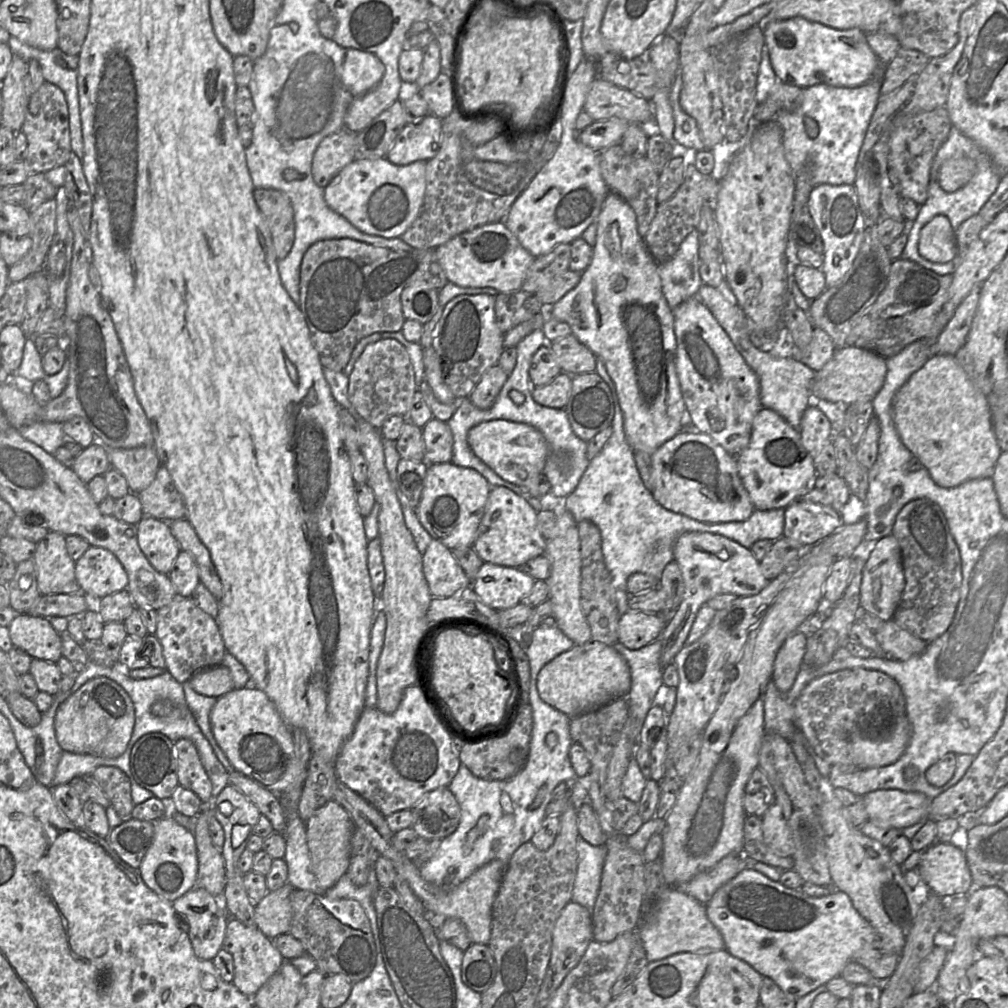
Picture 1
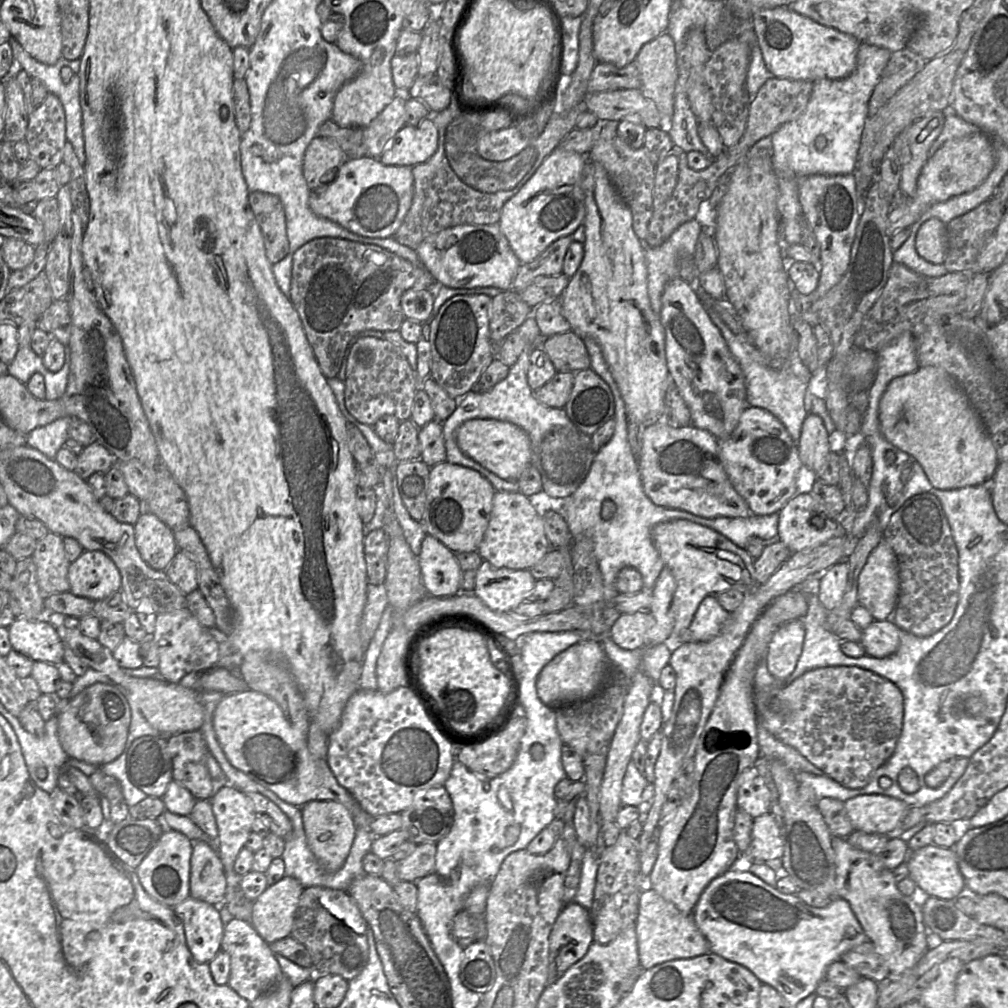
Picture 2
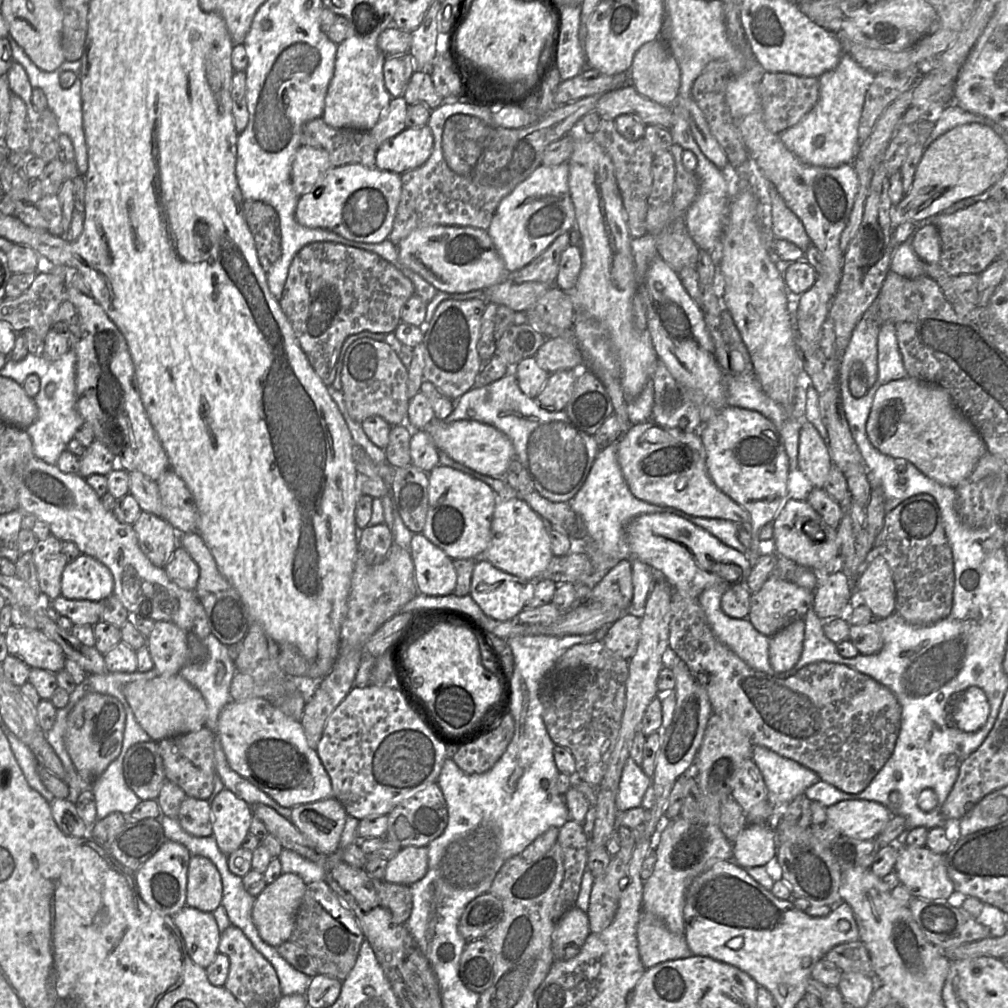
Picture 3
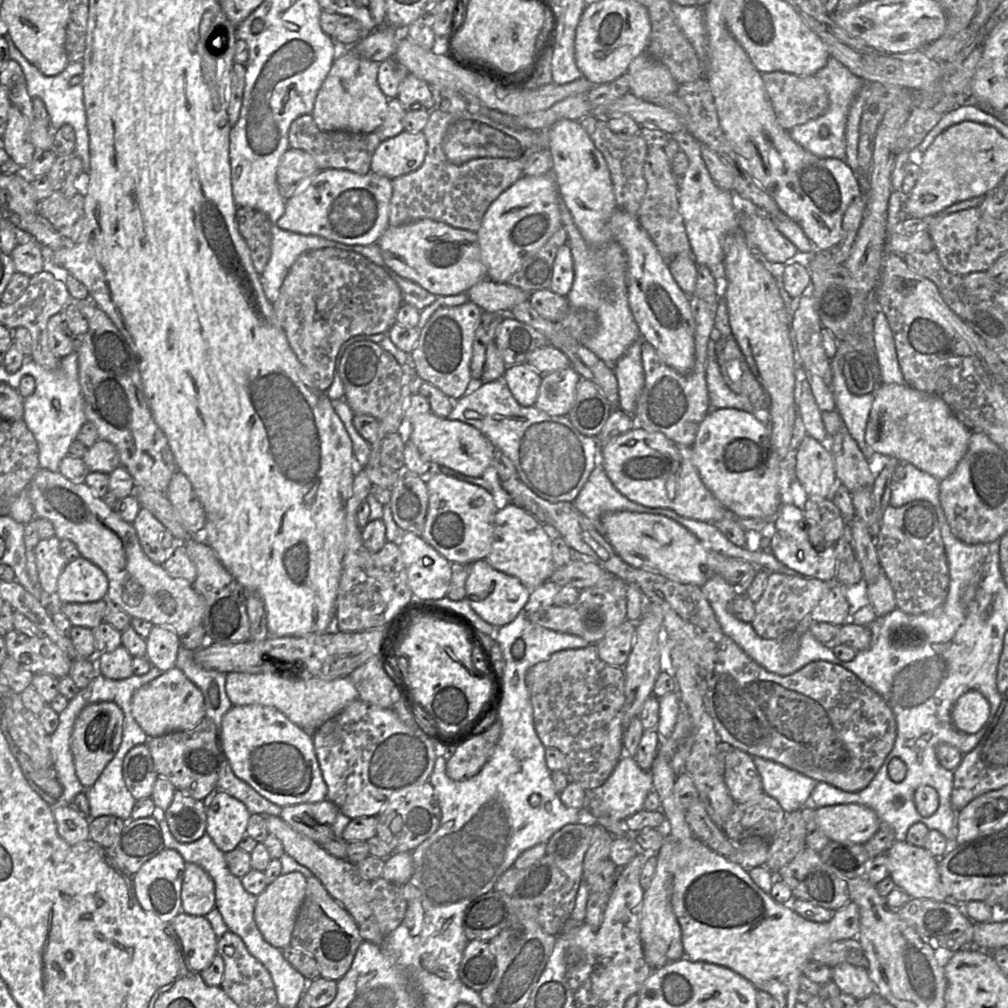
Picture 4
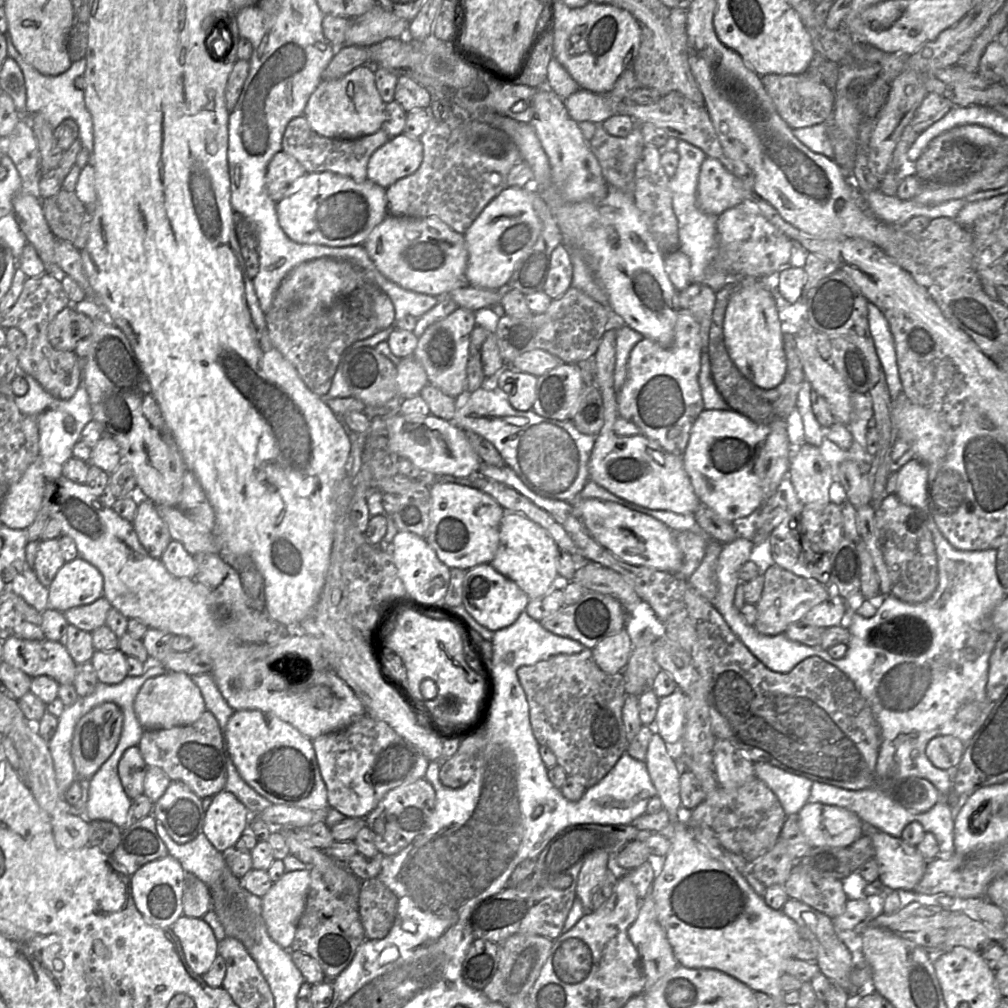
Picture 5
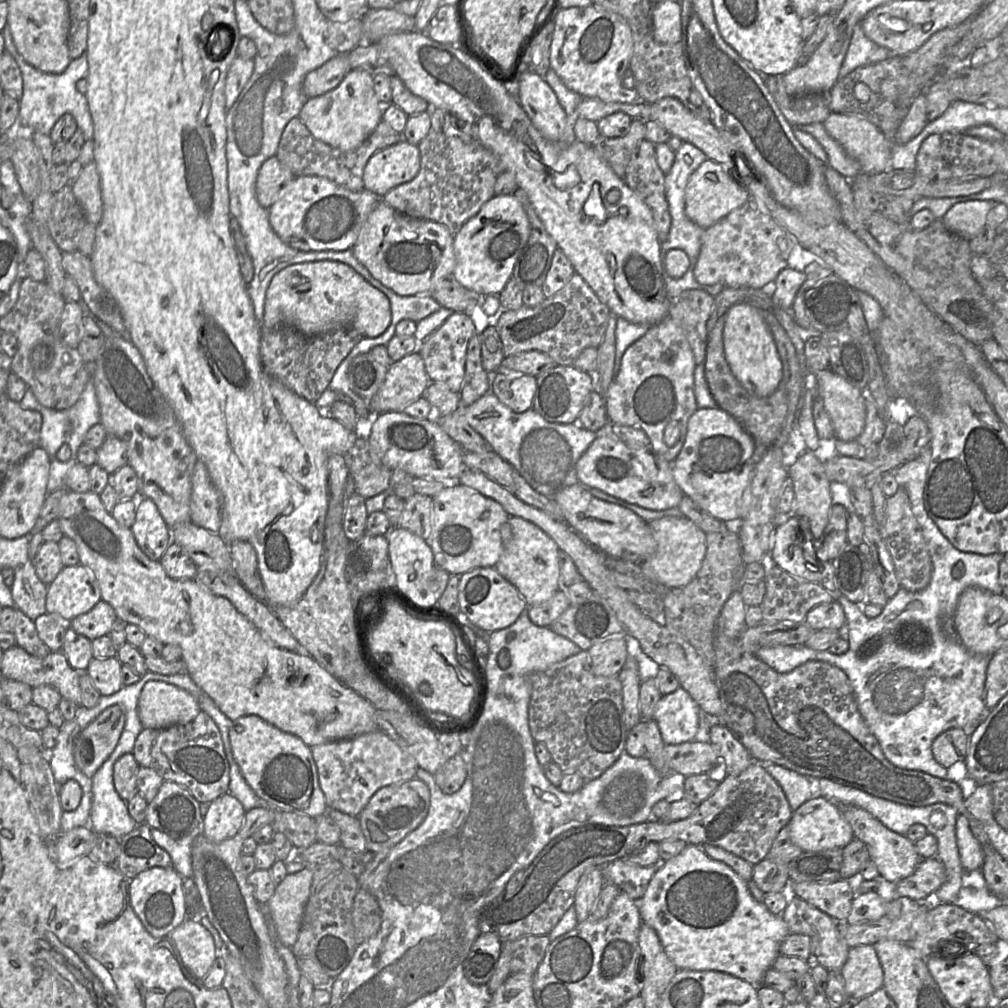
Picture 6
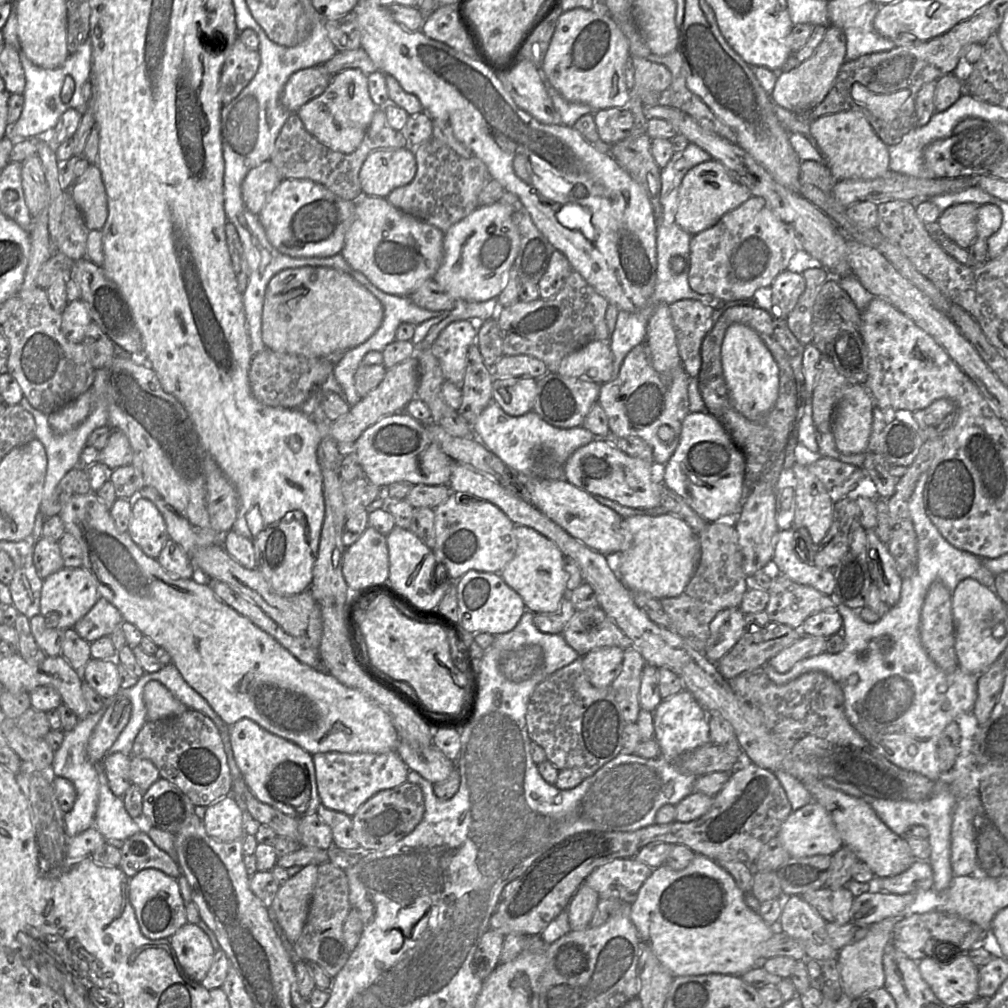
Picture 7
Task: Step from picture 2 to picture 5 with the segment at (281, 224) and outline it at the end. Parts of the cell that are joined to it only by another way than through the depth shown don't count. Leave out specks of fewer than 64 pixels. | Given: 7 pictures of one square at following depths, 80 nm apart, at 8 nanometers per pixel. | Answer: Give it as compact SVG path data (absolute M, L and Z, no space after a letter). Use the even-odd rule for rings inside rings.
M233 212L233 225L240 246L247 276L253 280L259 272L258 237L251 221Z

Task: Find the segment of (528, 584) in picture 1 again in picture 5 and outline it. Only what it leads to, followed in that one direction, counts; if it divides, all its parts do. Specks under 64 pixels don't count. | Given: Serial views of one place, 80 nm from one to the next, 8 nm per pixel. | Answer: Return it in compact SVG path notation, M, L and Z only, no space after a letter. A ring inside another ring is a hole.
M481 564L466 571L462 605L476 622L492 632L511 626L526 610L529 602L527 594L514 581L497 572L491 564Z

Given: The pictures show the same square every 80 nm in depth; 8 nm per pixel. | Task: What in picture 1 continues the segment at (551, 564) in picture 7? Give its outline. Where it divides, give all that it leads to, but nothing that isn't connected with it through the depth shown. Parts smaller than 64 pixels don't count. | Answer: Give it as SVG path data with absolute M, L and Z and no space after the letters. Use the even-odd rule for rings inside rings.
M504 486L491 487L473 543L483 562L521 568L527 561L544 554L545 547L546 540L538 529L537 511L525 497Z

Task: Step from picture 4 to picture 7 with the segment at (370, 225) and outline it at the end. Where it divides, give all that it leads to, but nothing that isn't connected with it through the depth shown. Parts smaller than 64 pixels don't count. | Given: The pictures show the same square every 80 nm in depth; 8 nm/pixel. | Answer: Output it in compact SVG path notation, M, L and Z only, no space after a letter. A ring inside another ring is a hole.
M283 179L258 214L270 244L294 258L326 258L341 253L355 201L346 201L306 179Z

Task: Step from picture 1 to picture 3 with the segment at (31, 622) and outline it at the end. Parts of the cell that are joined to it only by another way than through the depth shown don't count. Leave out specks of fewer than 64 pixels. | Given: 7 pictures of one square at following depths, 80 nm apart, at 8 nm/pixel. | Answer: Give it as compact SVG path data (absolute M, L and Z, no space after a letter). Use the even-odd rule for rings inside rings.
M13 624L3 631L8 654L22 660L28 667L53 674L64 669L66 656L62 648L42 631Z

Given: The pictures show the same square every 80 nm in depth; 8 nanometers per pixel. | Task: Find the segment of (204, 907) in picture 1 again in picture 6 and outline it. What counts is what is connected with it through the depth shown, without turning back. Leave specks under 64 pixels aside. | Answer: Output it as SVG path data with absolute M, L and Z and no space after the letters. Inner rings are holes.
M188 917L170 935L188 972L203 980L220 953L210 932L198 919Z

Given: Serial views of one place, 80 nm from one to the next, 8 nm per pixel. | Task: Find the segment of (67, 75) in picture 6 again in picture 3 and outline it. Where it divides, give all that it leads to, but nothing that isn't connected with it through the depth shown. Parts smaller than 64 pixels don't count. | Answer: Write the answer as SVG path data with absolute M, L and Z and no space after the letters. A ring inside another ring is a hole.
M8 35L7 39L11 45L14 61L23 66L32 87L40 88L45 93L48 102L48 108L54 113L57 119L60 133L66 134L73 143L75 162L77 164L79 174L85 175L88 170L88 150L83 127L81 78L76 78L74 84L70 88L64 89L60 84L60 76L62 74L60 73L60 66L52 72L41 70L34 64L34 62L29 58L29 56L13 37Z

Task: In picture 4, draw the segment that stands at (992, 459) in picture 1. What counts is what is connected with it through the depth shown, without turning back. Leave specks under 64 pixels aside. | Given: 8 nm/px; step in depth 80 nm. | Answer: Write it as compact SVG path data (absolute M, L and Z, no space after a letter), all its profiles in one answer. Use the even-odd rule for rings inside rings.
M888 384L875 391L865 441L874 452L900 463L910 463L941 481L953 473L965 455L970 434L971 430L954 416L940 397L906 384Z

